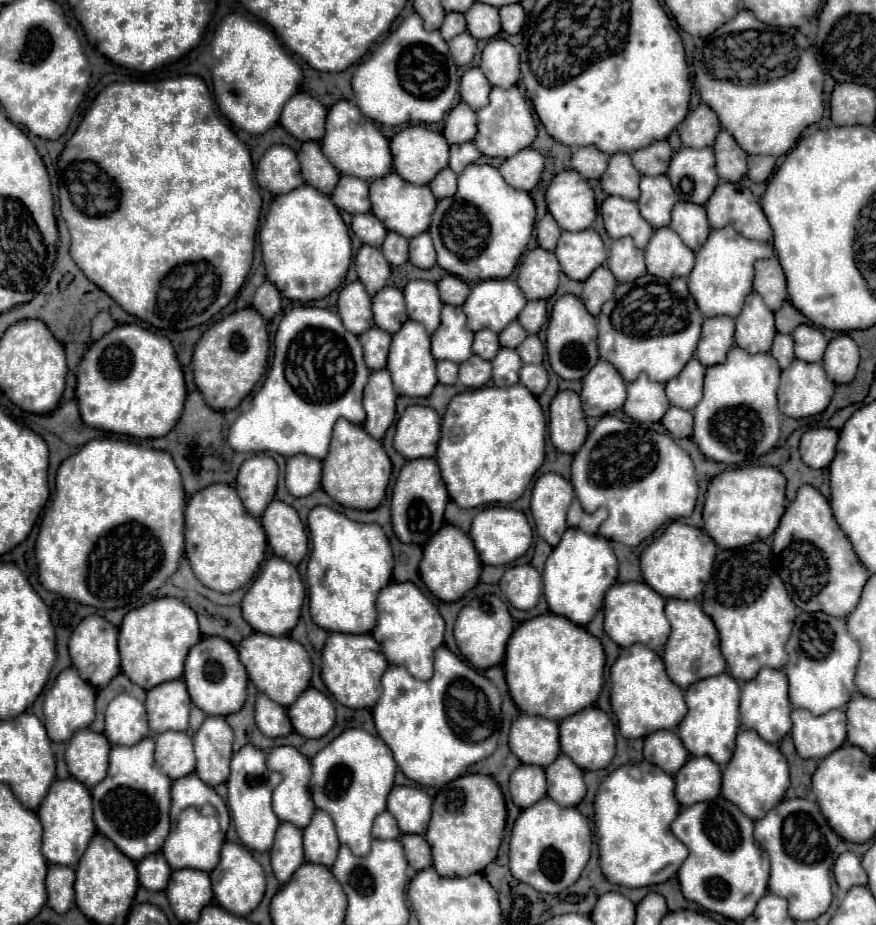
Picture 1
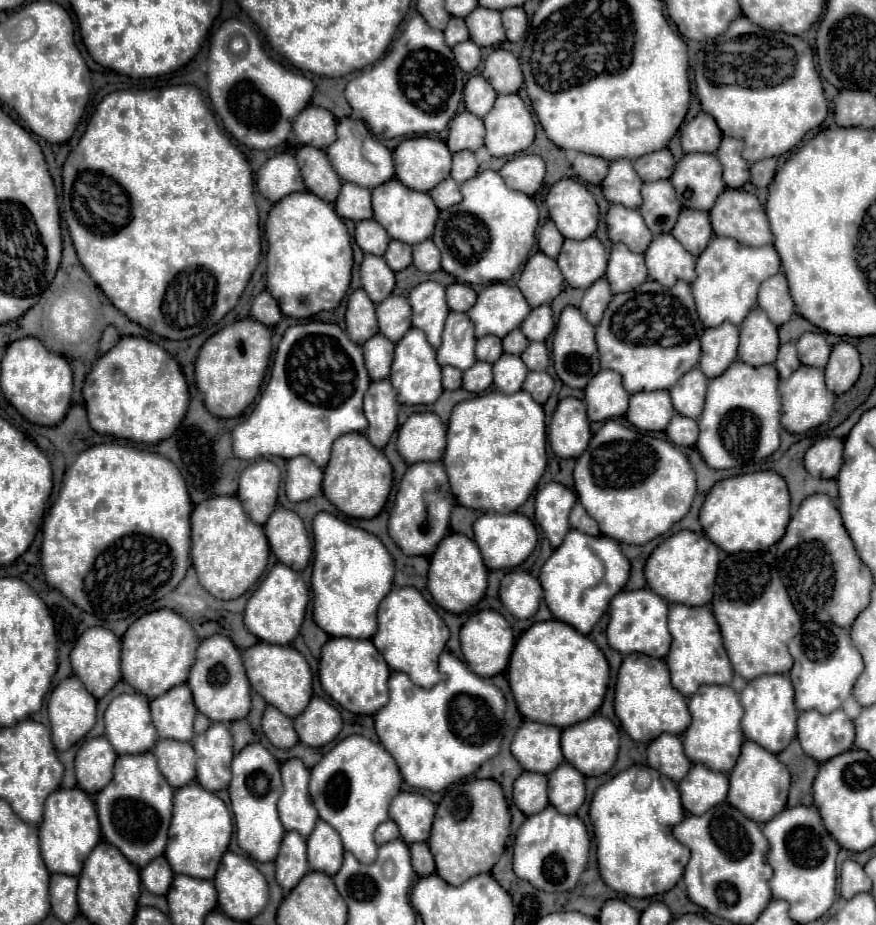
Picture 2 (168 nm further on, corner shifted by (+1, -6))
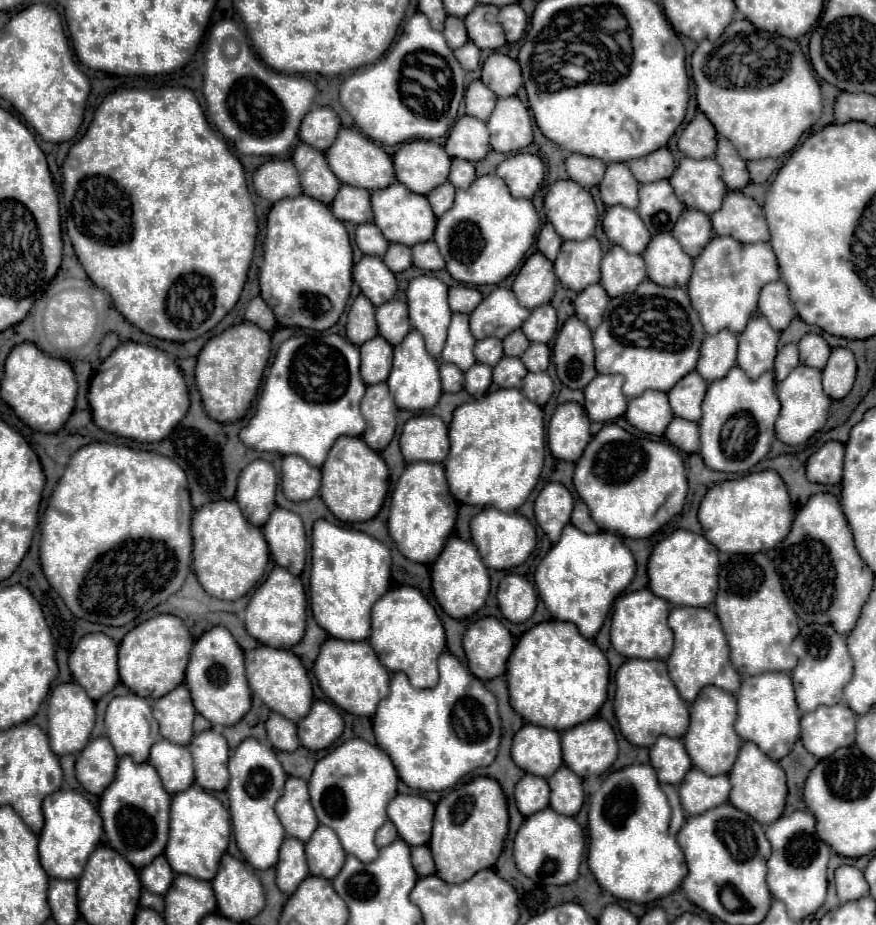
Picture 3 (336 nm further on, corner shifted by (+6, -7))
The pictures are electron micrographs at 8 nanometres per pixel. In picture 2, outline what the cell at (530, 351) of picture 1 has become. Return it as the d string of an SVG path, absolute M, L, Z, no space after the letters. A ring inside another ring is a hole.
M530 343L528 349L520 355L530 371L544 371L548 367L548 349L544 343Z

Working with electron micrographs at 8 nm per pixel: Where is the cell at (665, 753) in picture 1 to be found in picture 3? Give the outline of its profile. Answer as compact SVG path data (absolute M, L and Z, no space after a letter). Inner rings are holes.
M657 738L649 750L649 758L651 766L657 770L659 780L667 784L679 784L691 770L691 758L681 738Z

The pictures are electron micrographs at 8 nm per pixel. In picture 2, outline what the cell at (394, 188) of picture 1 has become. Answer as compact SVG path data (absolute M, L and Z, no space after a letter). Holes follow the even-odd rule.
M390 179L372 191L372 209L374 219L390 233L390 237L408 245L430 239L434 233L434 223L438 219L438 207L434 205L432 197L428 193L406 189L406 185L402 185L398 179Z

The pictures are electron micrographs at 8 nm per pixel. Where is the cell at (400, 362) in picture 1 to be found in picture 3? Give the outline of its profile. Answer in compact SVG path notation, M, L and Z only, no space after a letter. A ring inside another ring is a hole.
M411 330L405 338L405 342L401 342L395 348L395 358L393 358L393 368L387 380L387 386L395 398L395 404L403 410L429 410L433 408L443 390L441 390L441 380L439 380L439 364L435 362L435 358L429 356L423 336L417 330ZM399 394L399 400L397 400Z

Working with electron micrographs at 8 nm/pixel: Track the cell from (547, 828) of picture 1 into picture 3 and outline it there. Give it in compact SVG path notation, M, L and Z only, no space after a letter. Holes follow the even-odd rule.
M545 808L529 816L517 836L513 858L517 868L539 884L569 884L579 876L579 866L585 852L585 834L583 828L569 816L557 814L551 808Z

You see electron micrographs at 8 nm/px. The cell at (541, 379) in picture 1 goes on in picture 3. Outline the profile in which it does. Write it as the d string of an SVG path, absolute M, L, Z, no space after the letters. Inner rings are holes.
M529 372L525 376L521 390L531 402L545 406L547 400L551 398L551 394L553 394L553 380L547 372Z

